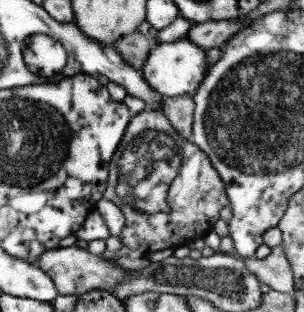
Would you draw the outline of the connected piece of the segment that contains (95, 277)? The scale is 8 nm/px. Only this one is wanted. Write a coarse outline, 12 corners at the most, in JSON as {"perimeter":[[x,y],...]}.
{"perimeter":[[77,245],[35,264],[61,296],[116,288],[130,278],[114,260]]}

